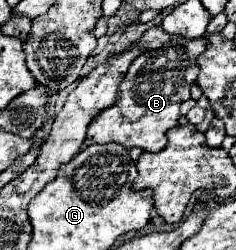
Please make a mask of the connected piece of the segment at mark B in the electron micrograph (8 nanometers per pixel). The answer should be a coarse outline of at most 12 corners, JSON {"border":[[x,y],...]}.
{"border":[[161,26],[135,44],[85,144],[159,152],[191,98],[205,36]]}

